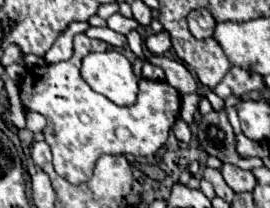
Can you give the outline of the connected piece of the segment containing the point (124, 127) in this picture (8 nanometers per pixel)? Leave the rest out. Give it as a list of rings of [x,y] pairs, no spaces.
[[[78,34],[74,38],[74,56],[68,62],[30,68],[20,82],[22,104],[48,120],[46,142],[52,148],[54,170],[70,184],[90,180],[94,164],[102,154],[152,156],[166,144],[168,132],[180,112],[180,92],[168,82],[152,82],[144,78],[138,84],[138,98],[132,106],[116,106],[102,94],[90,90],[80,76],[80,62],[88,52],[104,52],[108,48],[110,46],[102,40]]]

